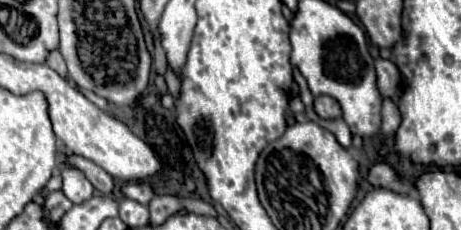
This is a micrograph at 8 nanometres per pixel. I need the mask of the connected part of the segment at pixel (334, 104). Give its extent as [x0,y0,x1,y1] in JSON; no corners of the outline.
[314,95,342,119]

